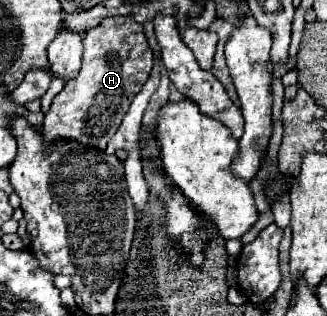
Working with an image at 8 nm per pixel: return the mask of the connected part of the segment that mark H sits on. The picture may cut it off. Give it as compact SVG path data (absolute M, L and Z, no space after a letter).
M109 16L99 26L89 28L83 36L81 70L75 78L69 78L65 88L55 96L41 126L43 138L47 142L67 138L105 150L135 94L147 82L151 66L153 50L149 48L145 30L129 16Z

